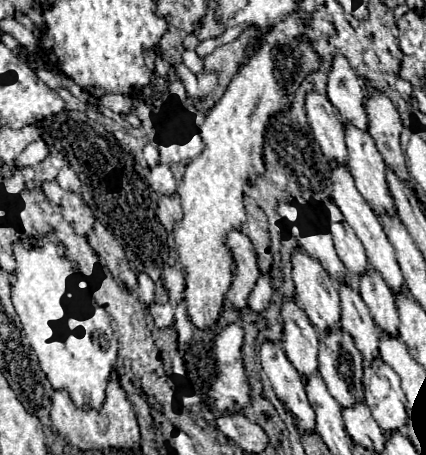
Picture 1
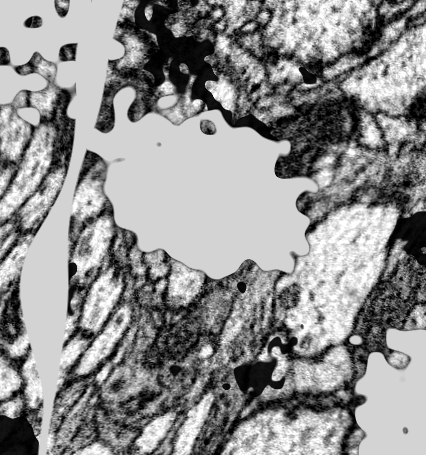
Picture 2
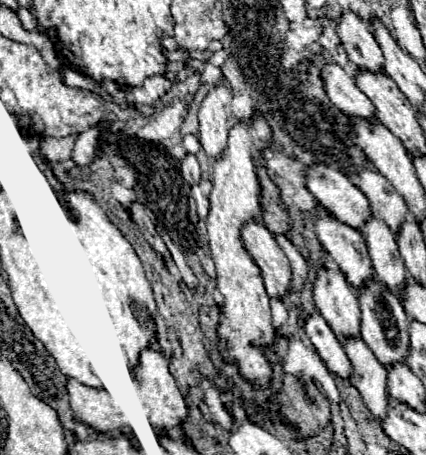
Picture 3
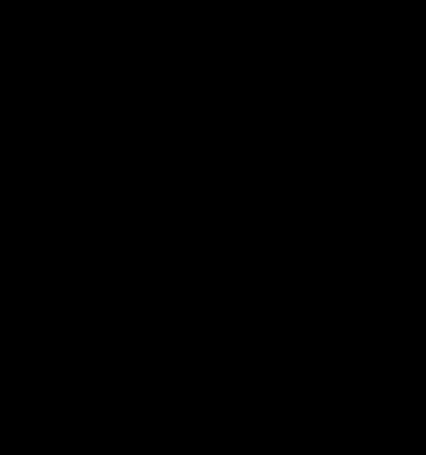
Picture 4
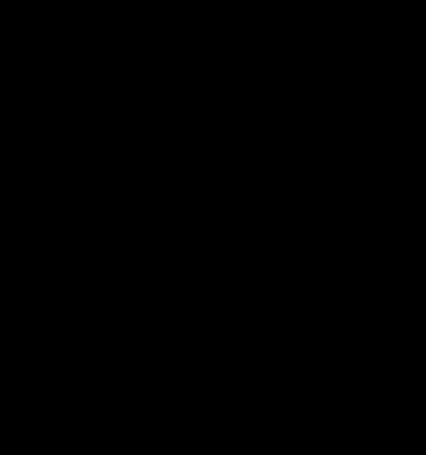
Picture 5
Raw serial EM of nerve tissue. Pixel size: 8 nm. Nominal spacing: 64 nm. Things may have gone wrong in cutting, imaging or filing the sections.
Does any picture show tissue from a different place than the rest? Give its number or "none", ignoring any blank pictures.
none

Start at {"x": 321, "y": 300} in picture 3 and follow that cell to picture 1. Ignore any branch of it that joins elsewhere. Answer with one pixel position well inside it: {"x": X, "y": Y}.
{"x": 301, "y": 342}

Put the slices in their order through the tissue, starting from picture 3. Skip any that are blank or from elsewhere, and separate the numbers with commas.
3, 2, 1

